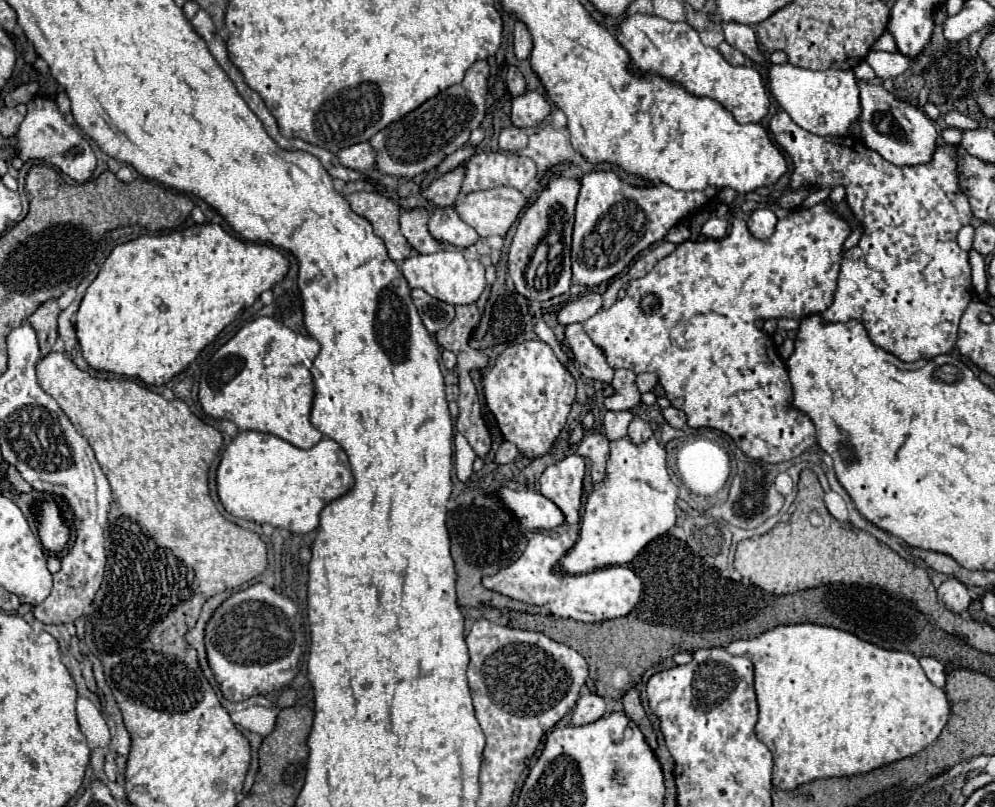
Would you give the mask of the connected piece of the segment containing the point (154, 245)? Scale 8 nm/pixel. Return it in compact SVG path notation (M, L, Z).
M202 224L196 232L194 228L190 232L182 232L182 230L174 230L174 232L168 232L168 234L156 234L156 236L140 236L136 240L130 240L126 244L120 244L116 246L110 256L106 258L106 262L102 264L98 276L94 278L94 282L88 286L82 302L80 302L80 308L78 308L78 314L76 314L76 336L78 336L78 344L80 344L80 350L82 350L82 356L84 360L94 368L94 370L100 370L100 372L114 372L114 374L124 374L124 376L130 376L130 378L138 378L146 384L154 384L154 386L162 386L166 382L170 382L178 372L182 372L200 352L206 344L210 344L234 318L240 310L248 308L254 304L254 300L258 300L258 296L264 292L264 290L270 290L276 282L280 282L286 272L290 268L290 262L270 244L252 244L252 242L244 242L244 240L236 240L232 238L230 234L226 234L218 224Z

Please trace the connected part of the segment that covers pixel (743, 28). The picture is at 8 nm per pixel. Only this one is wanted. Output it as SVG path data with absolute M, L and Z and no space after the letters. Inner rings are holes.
M726 22L726 24L722 24L722 30L726 36L726 42L730 46L734 46L736 50L740 50L746 58L750 58L752 62L762 60L762 52L760 52L756 34L750 26L738 24L738 22Z

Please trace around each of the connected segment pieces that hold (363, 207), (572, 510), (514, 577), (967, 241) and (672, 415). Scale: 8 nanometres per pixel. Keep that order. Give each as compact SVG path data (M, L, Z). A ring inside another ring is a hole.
M354 192L348 196L352 210L374 226L374 234L380 236L388 248L388 256L394 262L402 262L410 256L408 240L400 234L400 206L378 192Z
M568 454L564 460L548 466L540 476L542 496L552 500L562 510L566 524L576 524L580 520L582 478L584 458L578 454Z
M574 528L566 530L560 536L538 532L530 538L524 554L514 564L510 564L508 568L500 570L494 576L484 576L482 584L498 594L508 594L508 598L536 606L546 606L554 616L574 618L582 622L602 622L632 612L642 594L642 582L626 566L608 566L588 574L554 574L556 566L574 546L574 542L576 542Z
M966 225L959 231L957 242L962 250L968 252L972 249L975 230L971 225Z
M672 406L670 408L664 408L662 414L664 414L666 422L670 426L674 426L674 428L682 428L686 424L686 414L682 410L678 410L678 408L672 408Z

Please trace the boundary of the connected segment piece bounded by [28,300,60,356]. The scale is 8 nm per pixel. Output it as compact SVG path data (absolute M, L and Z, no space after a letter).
M50 300L50 302L44 302L36 312L32 312L28 316L28 324L38 334L38 346L40 346L42 356L50 354L50 350L58 338L58 330L56 330L58 312L60 312L60 308L56 306L56 300Z

